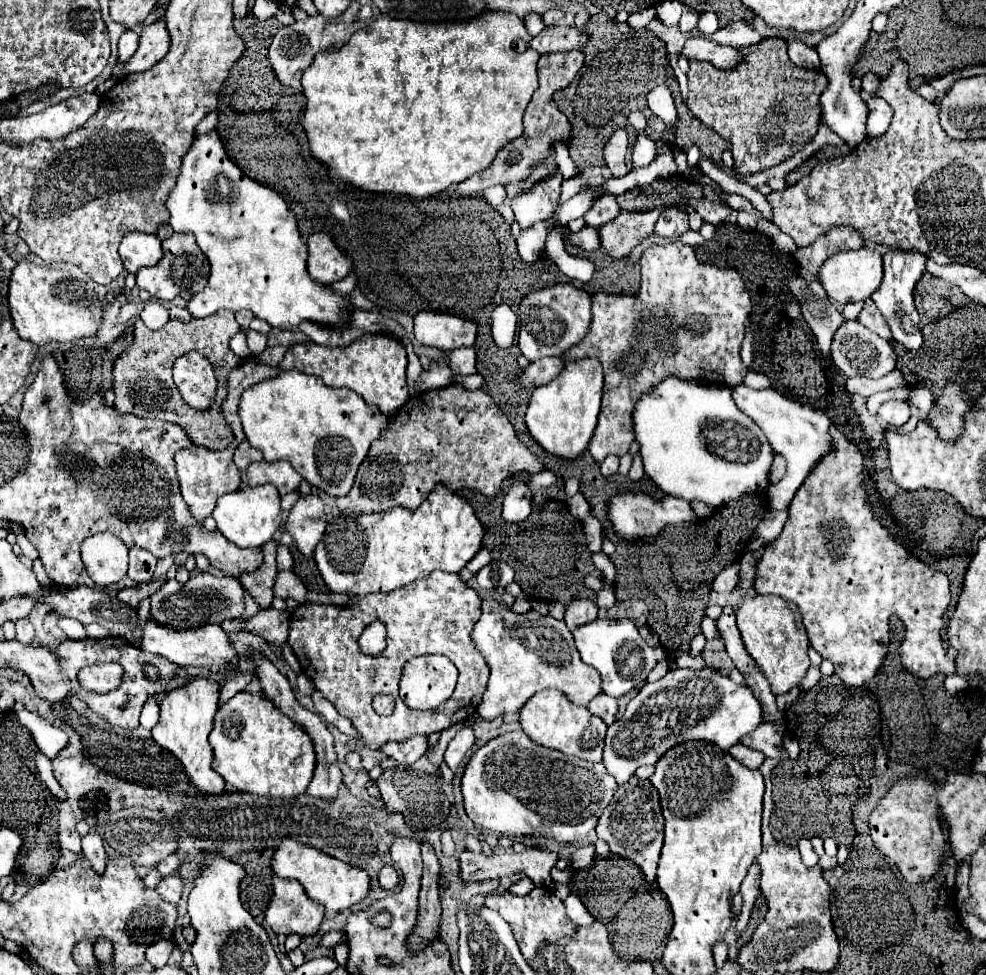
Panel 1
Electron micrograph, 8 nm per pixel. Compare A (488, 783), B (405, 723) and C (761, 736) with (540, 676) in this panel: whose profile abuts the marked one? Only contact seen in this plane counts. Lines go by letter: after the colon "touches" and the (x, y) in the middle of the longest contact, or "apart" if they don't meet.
A: apart
B: touches (481, 654)
C: apart

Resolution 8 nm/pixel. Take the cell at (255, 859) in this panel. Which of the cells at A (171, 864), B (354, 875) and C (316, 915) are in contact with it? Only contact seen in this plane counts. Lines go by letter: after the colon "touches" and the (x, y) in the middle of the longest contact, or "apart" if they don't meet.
A: apart
B: touches (271, 861)
C: touches (270, 900)

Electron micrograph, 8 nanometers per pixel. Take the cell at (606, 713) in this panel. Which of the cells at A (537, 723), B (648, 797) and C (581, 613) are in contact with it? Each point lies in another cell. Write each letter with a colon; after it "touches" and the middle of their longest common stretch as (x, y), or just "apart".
A: touches (596, 716)
B: apart
C: apart

